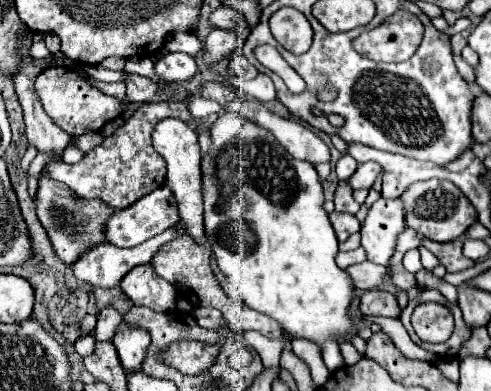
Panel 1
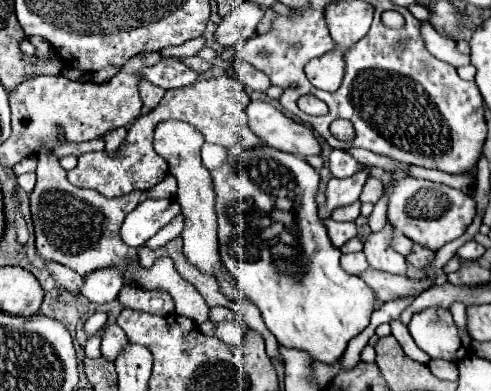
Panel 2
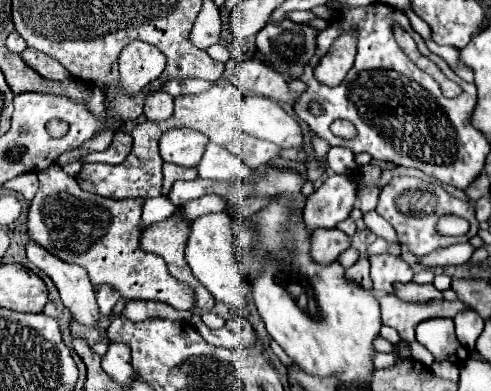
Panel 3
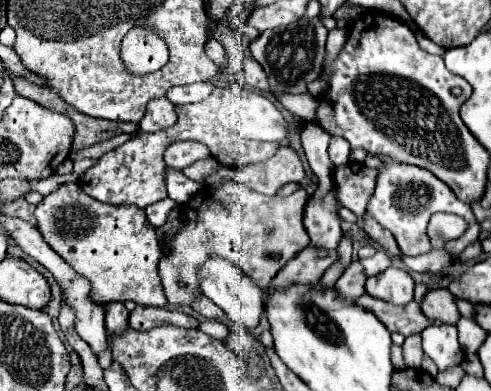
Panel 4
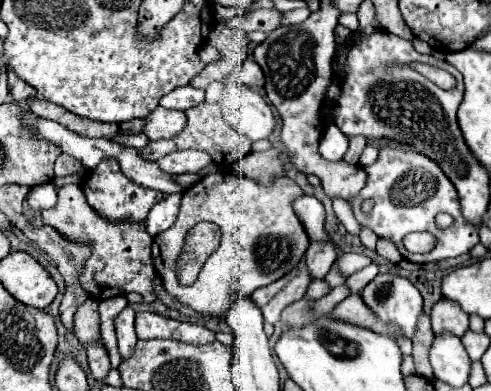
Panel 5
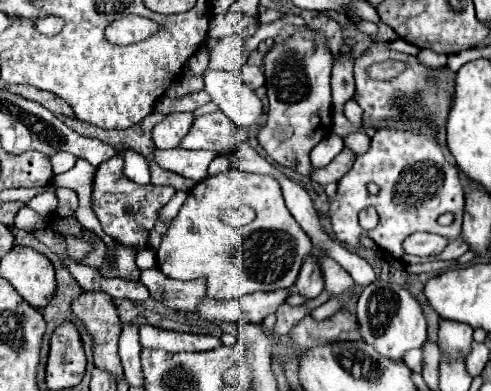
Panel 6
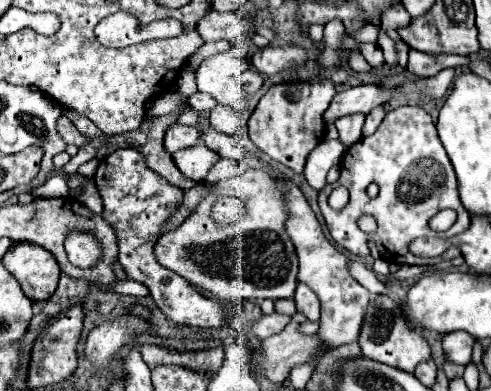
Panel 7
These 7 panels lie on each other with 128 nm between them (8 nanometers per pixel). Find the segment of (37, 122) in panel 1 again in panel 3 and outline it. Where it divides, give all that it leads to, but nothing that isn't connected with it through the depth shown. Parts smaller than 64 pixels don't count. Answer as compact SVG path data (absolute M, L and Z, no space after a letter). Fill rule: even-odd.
M164 162L163 167L163 190L164 196L168 195L172 188L172 180L194 180L198 178L198 168L184 168L176 164ZM52 164L52 168L40 172L38 180L40 180L40 190L36 192L28 210L28 234L32 240L36 240L42 248L52 252L60 260L86 268L92 286L112 286L114 290L120 292L124 300L158 300L178 310L190 310L194 306L192 292L188 292L188 288L184 288L182 284L178 284L176 278L170 276L164 258L156 256L154 252L144 252L140 248L140 236L142 236L140 208L144 200L110 200L84 192L78 186L76 178L64 174L58 164Z

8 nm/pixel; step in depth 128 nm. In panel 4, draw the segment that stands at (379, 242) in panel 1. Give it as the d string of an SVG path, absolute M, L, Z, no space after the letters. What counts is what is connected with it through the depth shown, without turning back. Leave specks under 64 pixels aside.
M390 266L366 280L366 292L392 306L406 306L414 300L414 280L406 270Z

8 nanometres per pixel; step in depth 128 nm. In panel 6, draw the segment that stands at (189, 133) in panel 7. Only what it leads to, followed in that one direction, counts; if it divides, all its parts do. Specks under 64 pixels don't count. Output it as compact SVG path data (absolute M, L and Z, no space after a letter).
M190 112L168 114L168 116L156 126L156 130L152 130L152 138L154 138L156 148L168 150L168 148L180 146L182 138L190 132L192 122L194 122L194 116L192 116Z

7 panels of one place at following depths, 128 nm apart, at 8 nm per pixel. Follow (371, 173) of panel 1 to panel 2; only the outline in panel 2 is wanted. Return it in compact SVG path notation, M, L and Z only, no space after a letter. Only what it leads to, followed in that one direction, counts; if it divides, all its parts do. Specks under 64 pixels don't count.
M366 168L366 170L362 170L362 172L356 172L356 174L350 176L350 178L332 178L332 180L328 182L328 186L326 186L326 196L328 196L328 200L326 200L326 204L318 206L318 216L320 216L322 220L326 220L326 218L332 216L332 212L334 212L336 208L344 208L344 206L354 204L354 202L358 200L360 192L362 192L362 186L364 186L366 178L370 176L368 170L370 170L370 168Z

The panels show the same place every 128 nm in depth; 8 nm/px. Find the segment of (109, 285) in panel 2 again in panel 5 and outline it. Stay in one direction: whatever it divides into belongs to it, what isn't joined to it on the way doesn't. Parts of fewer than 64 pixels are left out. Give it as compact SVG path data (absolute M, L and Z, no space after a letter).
M126 306L118 318L116 318L116 336L118 336L118 350L120 350L120 356L124 360L128 360L132 354L134 354L134 348L136 348L136 330L134 330L134 310L130 306Z

